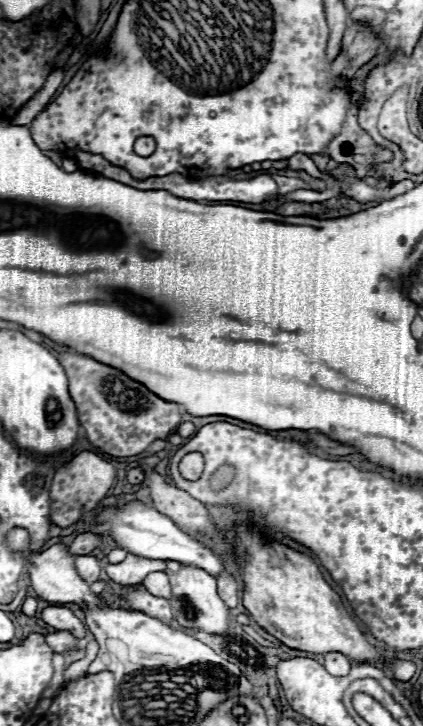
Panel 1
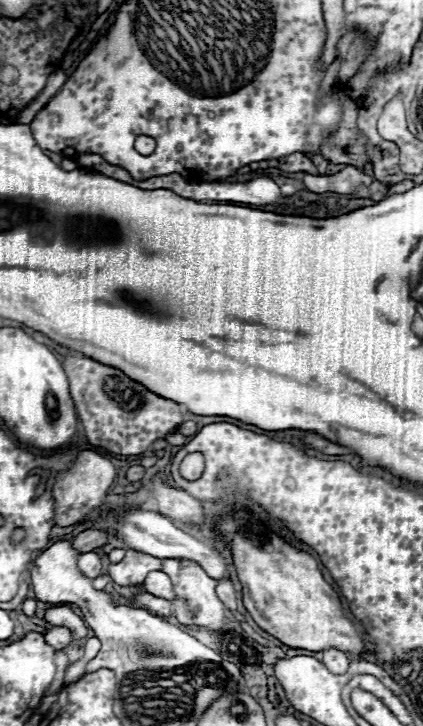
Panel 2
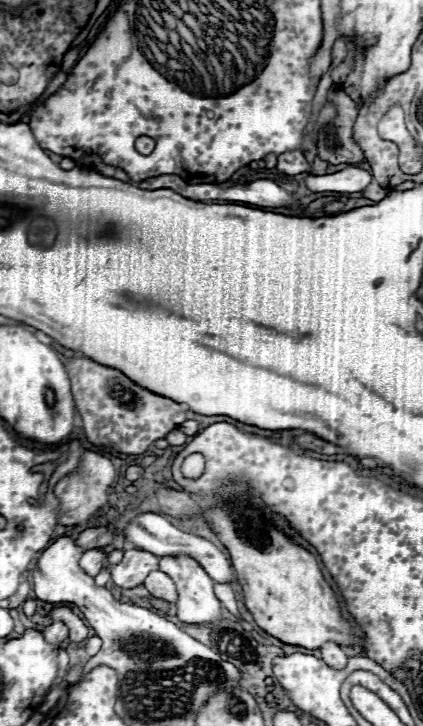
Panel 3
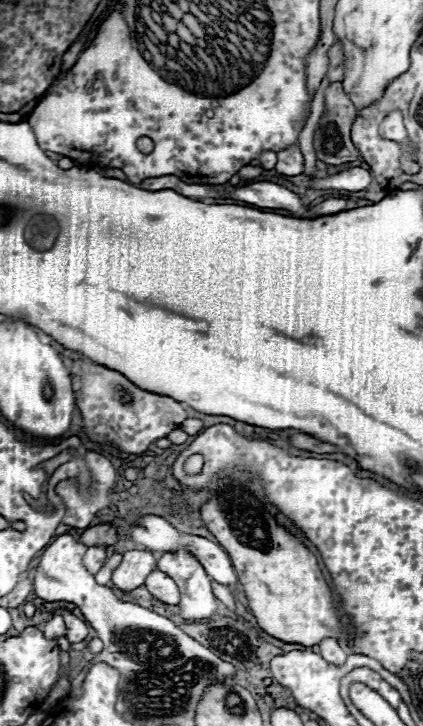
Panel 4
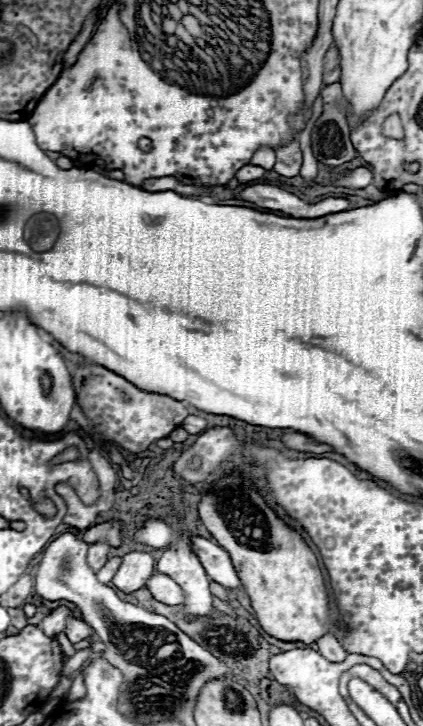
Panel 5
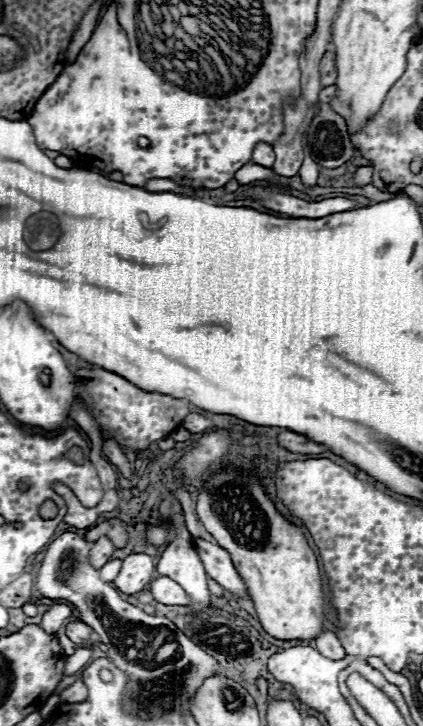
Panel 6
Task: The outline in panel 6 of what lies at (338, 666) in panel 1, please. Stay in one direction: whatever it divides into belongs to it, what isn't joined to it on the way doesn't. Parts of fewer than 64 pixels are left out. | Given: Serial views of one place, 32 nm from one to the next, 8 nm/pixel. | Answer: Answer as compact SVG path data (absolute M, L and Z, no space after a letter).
M322 630L322 632L316 636L316 648L318 648L324 656L328 656L328 658L340 660L340 658L346 656L340 640L336 638L336 634L334 634L332 630Z

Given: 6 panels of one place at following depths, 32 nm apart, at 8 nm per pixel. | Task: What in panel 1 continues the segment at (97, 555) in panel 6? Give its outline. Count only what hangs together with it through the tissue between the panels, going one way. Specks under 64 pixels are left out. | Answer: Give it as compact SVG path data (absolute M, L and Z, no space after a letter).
M86 554L86 556L78 556L76 558L76 570L78 574L88 580L88 582L94 582L100 578L100 560L94 556L94 554Z

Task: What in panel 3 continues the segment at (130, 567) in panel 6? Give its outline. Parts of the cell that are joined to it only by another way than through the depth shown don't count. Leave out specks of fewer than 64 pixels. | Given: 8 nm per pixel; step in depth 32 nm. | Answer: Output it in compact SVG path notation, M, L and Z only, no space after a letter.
M126 550L124 560L112 568L112 582L120 588L136 588L144 584L152 570L159 569L159 558L140 550Z

